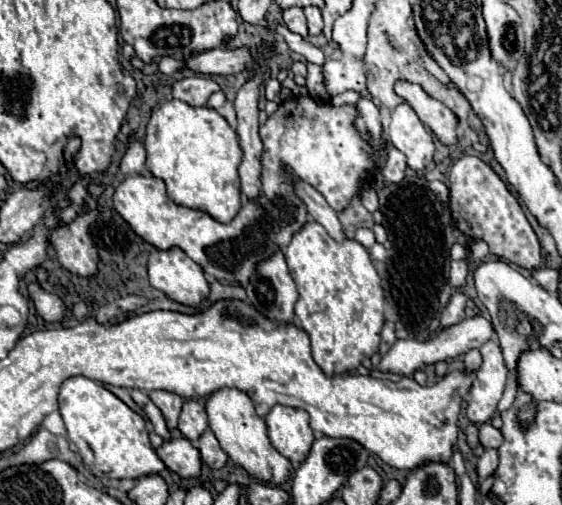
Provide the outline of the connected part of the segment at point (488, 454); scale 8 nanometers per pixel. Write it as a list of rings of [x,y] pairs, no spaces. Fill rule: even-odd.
[[[488,449],[484,451],[484,455],[478,459],[478,479],[486,479],[488,475],[494,473],[494,469],[498,467],[498,451],[496,449]]]

